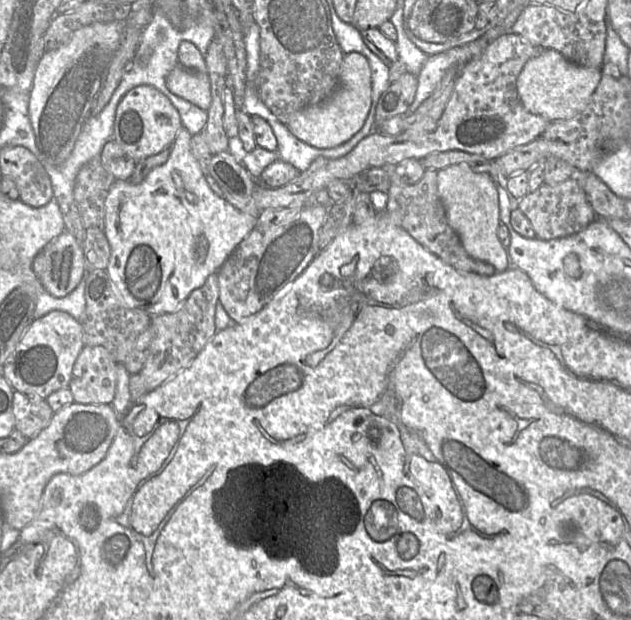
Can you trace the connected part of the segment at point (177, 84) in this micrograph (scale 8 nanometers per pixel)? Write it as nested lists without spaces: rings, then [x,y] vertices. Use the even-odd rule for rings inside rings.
[[[176,65],[167,78],[167,87],[175,95],[207,111],[212,102],[208,73],[193,72]]]

